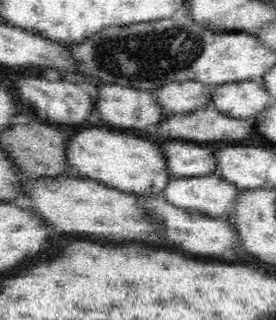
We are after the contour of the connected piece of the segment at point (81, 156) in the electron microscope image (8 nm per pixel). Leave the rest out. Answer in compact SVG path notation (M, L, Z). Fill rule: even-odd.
M81 127L68 133L67 164L79 178L95 180L129 194L159 193L167 185L169 173L162 150L139 133L127 134L102 127Z

